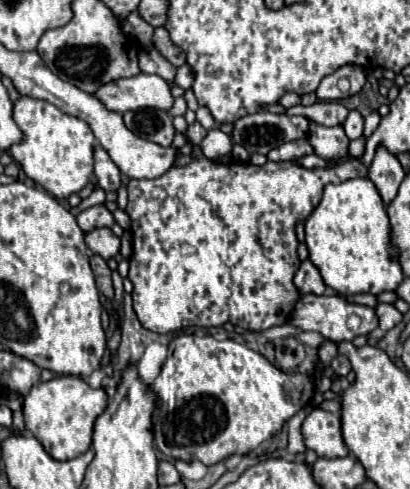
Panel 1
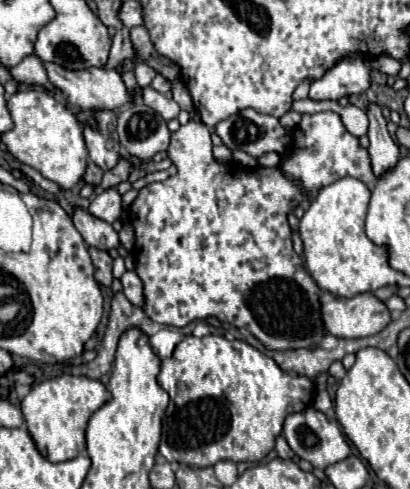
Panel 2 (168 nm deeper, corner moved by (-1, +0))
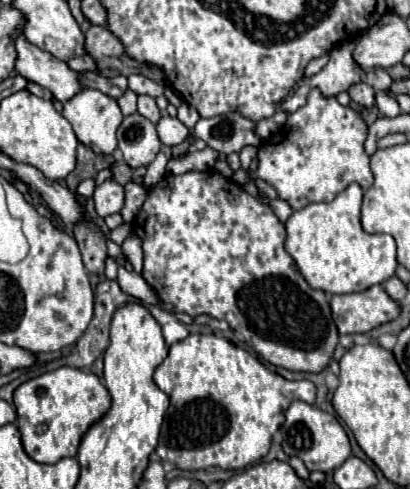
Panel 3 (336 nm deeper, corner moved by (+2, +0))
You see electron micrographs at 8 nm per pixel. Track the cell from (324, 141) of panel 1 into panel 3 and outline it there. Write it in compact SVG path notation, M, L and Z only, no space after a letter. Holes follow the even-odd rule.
M311 90L307 104L289 114L285 126L259 144L257 176L271 184L293 210L311 202L329 202L353 182L367 190L373 184L373 172L363 148L365 138L367 124L357 110L341 106L333 96L327 98L319 90Z

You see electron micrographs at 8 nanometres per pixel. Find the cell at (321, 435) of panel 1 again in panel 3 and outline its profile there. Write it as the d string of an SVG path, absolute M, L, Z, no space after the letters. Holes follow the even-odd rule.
M293 402L289 406L289 410L285 412L285 424L281 426L281 436L283 436L283 444L281 444L283 452L287 456L301 458L307 470L311 472L313 470L333 472L351 456L351 444L339 420L307 402Z

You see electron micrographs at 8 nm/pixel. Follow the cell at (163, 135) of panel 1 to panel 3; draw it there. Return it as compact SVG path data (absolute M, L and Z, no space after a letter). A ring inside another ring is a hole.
M131 114L123 120L121 128L117 130L117 140L123 160L133 170L139 166L149 166L161 150L161 140L157 136L155 124L141 114Z

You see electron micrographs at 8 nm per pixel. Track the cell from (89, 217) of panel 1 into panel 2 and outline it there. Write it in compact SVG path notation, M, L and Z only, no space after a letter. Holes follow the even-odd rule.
M108 188L100 194L96 194L90 202L90 208L88 212L108 224L116 222L120 212L122 212L122 200L120 200L120 194L114 190L114 188Z

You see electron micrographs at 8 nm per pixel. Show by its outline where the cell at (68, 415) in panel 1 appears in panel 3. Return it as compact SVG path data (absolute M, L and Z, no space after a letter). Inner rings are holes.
M71 366L23 382L13 392L13 402L23 448L41 464L55 464L65 456L75 456L83 434L111 408L111 396L101 380L93 372Z

